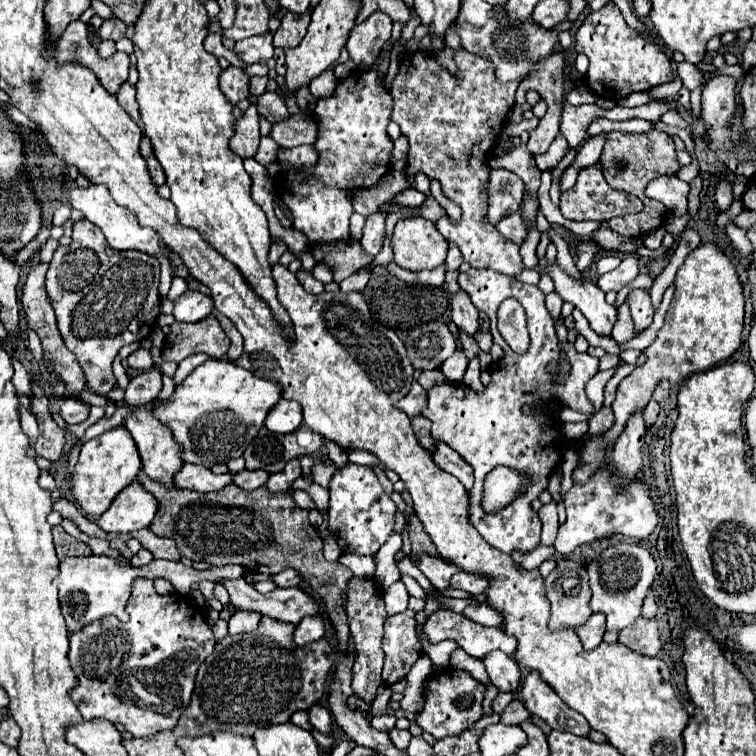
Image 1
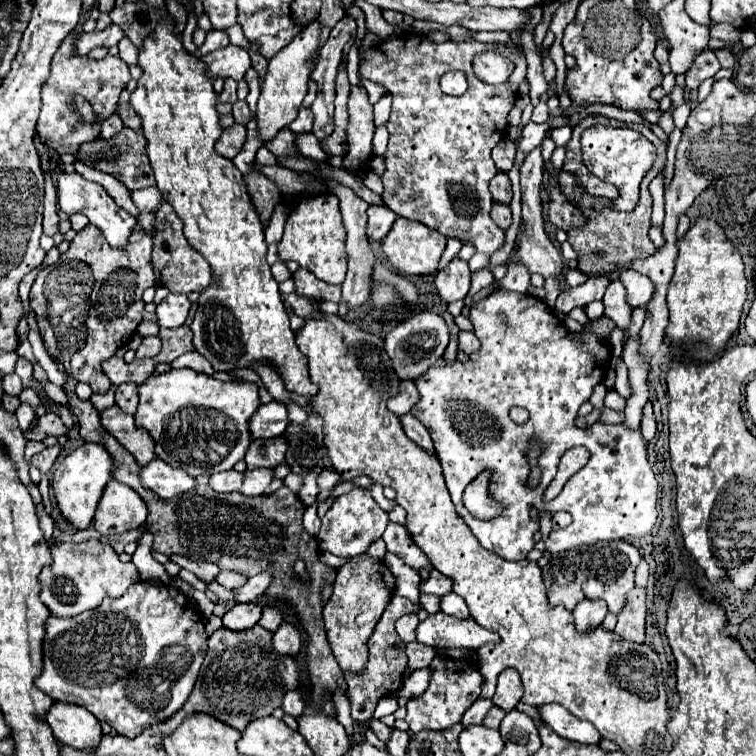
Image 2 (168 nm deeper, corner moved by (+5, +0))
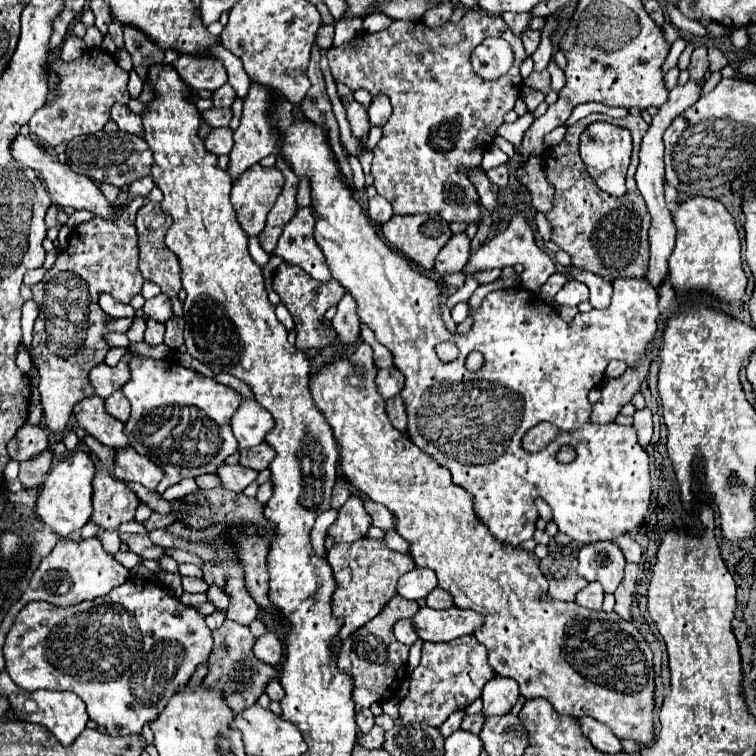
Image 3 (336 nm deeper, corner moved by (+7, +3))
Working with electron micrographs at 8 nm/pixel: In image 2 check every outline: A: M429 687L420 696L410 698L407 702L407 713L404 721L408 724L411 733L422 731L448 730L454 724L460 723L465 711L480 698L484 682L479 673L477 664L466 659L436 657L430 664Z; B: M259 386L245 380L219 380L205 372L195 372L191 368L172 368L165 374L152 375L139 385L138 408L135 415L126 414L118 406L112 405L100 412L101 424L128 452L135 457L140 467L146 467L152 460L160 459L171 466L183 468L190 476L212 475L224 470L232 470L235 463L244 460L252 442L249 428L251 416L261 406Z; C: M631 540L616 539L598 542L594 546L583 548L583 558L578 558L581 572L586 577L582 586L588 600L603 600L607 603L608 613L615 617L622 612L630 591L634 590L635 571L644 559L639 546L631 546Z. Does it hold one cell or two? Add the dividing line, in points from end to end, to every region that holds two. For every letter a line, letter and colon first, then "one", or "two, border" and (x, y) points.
A: one
B: two, border (134, 415), (134, 421), (154, 441), (154, 452), (158, 458)
C: one

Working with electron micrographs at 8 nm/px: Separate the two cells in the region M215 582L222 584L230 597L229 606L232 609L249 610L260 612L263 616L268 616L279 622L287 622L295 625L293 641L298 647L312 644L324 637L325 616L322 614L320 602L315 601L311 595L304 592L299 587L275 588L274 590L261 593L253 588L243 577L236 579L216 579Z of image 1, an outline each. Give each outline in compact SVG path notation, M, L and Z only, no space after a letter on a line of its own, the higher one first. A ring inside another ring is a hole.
M243 577L236 579L216 579L215 582L222 584L230 597L229 606L232 609L249 610L260 612L263 616L268 616L279 622L287 622L293 625L299 624L304 616L319 615L322 612L320 602L315 601L311 595L304 592L299 587L275 588L274 590L261 593L253 588Z
M322 613L304 616L303 620L300 620L300 623L295 625L293 634L295 644L301 647L322 639L325 632L325 620L326 618Z

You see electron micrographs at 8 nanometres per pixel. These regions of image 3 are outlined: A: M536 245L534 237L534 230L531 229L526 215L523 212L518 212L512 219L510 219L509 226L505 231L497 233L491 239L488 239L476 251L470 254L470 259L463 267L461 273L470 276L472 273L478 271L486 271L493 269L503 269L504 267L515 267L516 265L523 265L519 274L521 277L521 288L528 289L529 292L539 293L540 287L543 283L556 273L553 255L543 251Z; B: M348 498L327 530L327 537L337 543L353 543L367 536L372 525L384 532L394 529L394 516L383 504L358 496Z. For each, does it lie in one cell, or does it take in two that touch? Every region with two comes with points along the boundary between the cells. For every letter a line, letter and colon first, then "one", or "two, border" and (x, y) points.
A: one
B: two, border (362, 499), (362, 507), (370, 517), (372, 524)

